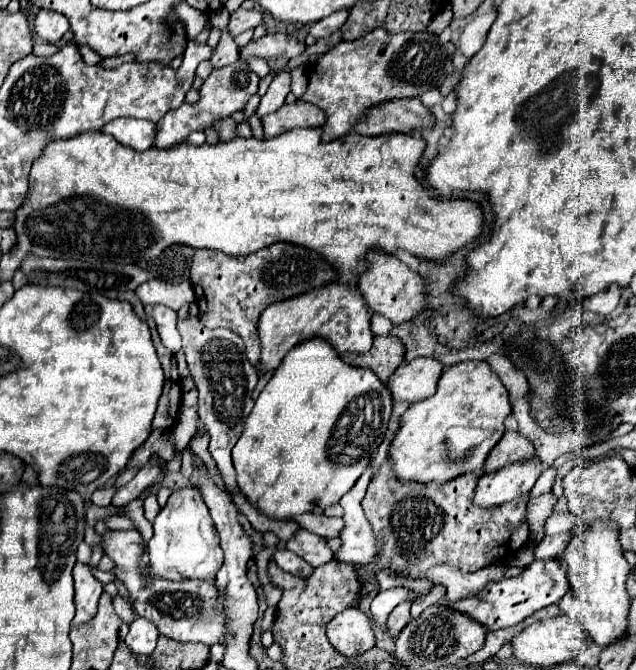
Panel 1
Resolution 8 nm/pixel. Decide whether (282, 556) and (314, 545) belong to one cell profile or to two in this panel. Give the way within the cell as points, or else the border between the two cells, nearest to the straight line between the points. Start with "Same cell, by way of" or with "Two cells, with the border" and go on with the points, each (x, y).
Two cells, with the border (287, 549), (302, 557), (314, 568)

